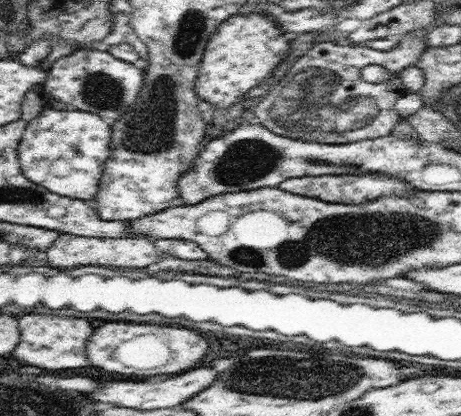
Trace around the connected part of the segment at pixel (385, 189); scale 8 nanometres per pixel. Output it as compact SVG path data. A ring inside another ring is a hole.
M358 174L358 175L322 175L322 176L305 176L294 177L279 184L282 190L290 191L294 194L309 196L310 198L319 198L324 202L344 203L344 204L360 204L366 201L378 199L380 197L398 195L416 191L416 188L408 186L404 180L400 178L392 178L386 174Z

